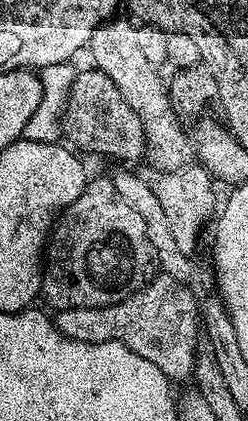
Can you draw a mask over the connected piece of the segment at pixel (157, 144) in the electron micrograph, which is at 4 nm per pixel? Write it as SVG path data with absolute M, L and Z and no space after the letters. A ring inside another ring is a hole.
M115 16L98 25L90 37L88 54L94 57L93 65L96 69L104 72L104 76L108 76L108 80L112 80L112 84L116 84L116 88L120 88L120 96L124 96L124 100L128 100L128 105L140 116L140 124L144 124L144 140L146 141L145 161L150 161L149 165L155 170L179 170L195 161L196 147L188 130L182 127L184 124L180 116L170 105L170 91L167 83L158 75L161 73L155 66L148 64L148 60L142 55L138 37L136 37L135 23L129 17L126 18Z

